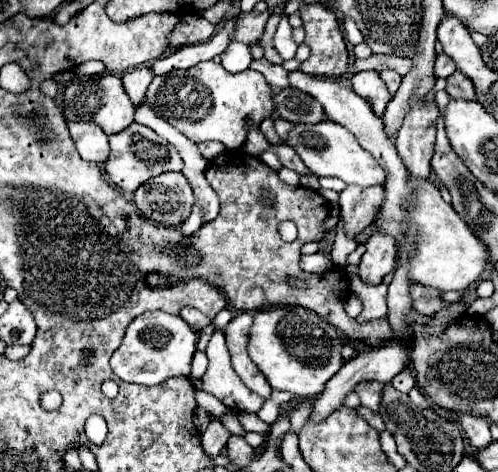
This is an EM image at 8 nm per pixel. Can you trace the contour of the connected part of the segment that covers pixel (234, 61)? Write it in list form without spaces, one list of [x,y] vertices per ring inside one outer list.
[[[232,42],[228,44],[228,48],[222,52],[220,56],[220,64],[226,72],[230,74],[238,74],[242,70],[246,70],[252,62],[252,56],[250,56],[250,46],[242,44],[242,42]]]

